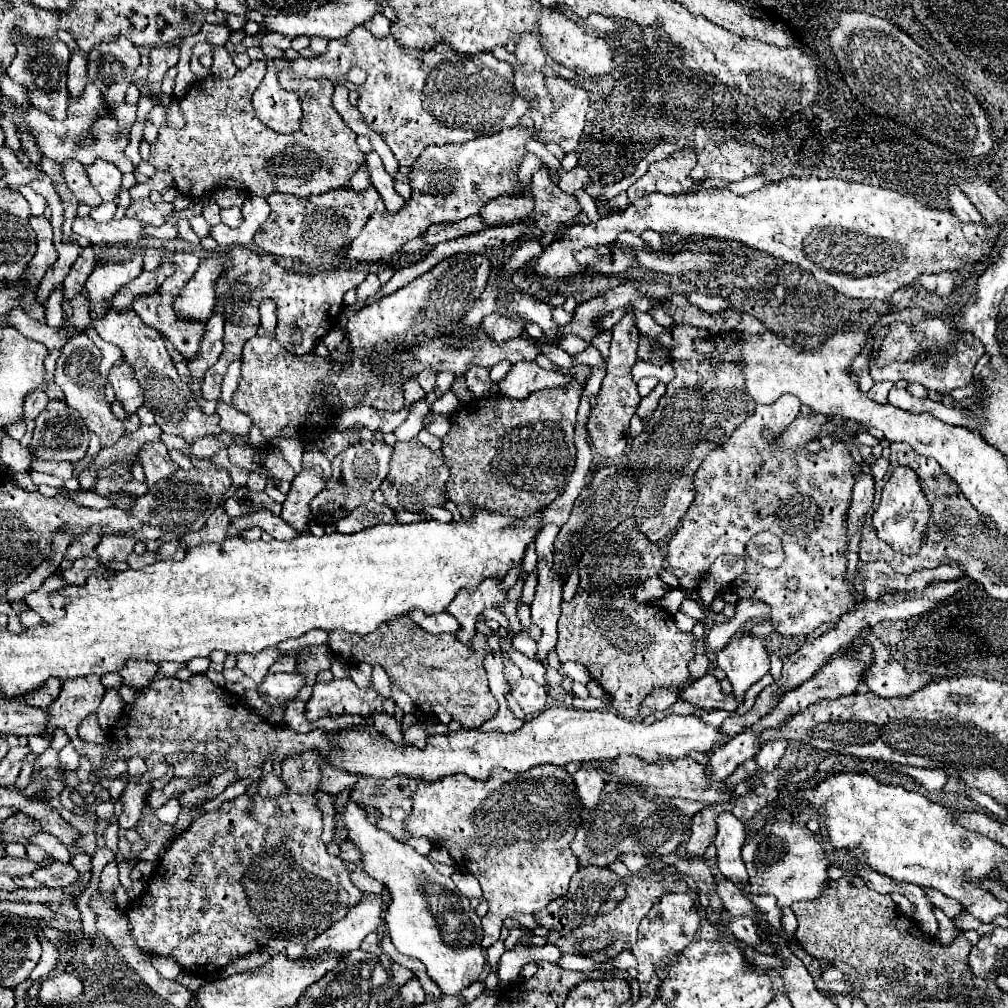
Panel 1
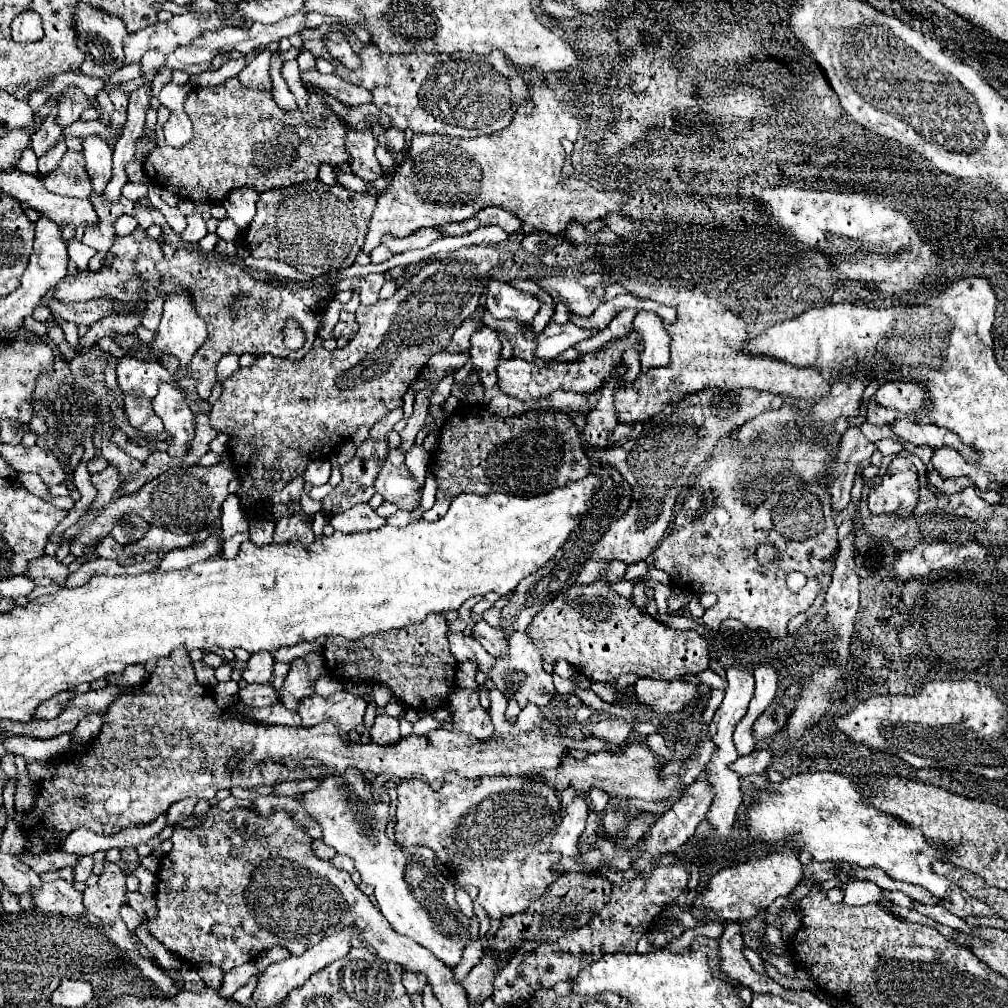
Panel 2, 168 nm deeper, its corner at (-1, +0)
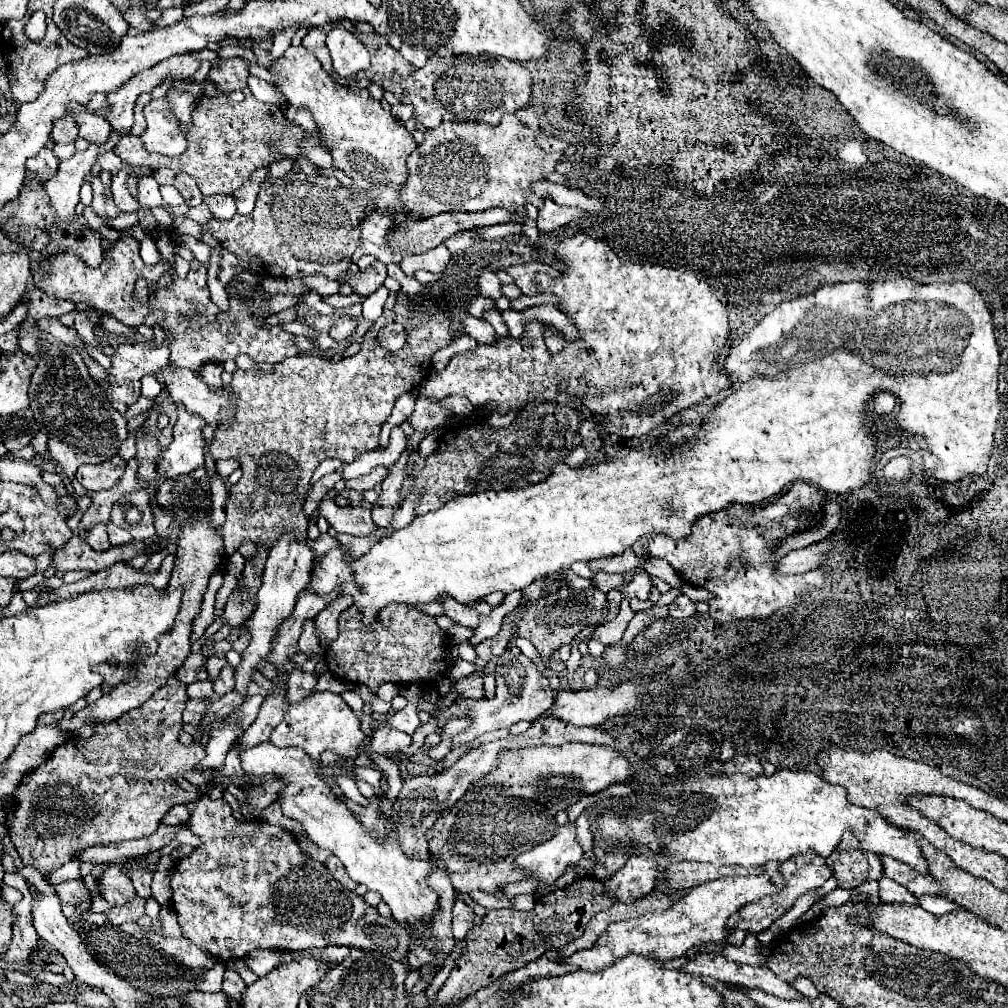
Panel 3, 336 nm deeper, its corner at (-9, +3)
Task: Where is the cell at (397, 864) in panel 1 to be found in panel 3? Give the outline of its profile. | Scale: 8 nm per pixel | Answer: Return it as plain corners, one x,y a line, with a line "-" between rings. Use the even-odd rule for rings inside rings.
233,742
231,748
239,750
239,758
245,774
249,776
271,774
283,782
283,788
279,790
279,798
277,798
283,814
297,820
305,828
305,834
319,848
329,848
343,862
351,880
365,884
369,890
379,892
383,896
383,902
391,908
393,918
397,922
423,920
437,910
437,894
427,886
431,864
413,860
401,852
397,834
393,832
393,824
391,824
391,802
385,798
385,792
379,788
379,778
381,778
379,770
353,766
351,762
343,764
345,760
331,752
325,752
321,754
319,760
313,760
303,748
295,748
295,746
277,748
271,742
261,742
257,746
243,746
239,742

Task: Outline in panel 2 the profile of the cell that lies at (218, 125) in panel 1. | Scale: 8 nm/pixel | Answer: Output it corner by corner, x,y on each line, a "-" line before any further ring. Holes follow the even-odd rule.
231,77
227,79
225,83
217,85
217,87
197,87
193,89
187,99
185,99
185,111
187,115
191,117
193,121
193,137
189,143
185,143
183,147
175,149
175,147
153,147
153,151
147,155
143,167
145,167
145,175
151,183
157,183
159,187
163,189
169,189
173,191
175,195
179,195
181,199
189,199
189,201
195,201
195,203
201,203
201,201
221,201
229,191
233,189
241,189
241,187
251,187
255,191
269,191
269,189
281,189
281,187
291,187
291,185
299,185
299,183
305,183
305,181
315,181
317,179
317,173
319,173
319,165
321,163
329,163
329,165
343,165
343,163
349,163
349,151
345,151
345,123
335,115
335,111
327,105
327,93
313,85
307,89
307,95
309,95
309,109
307,111
283,111
277,107
277,103
273,101
273,95
271,91
257,91
257,89
249,89
249,87
243,87
241,81
237,77

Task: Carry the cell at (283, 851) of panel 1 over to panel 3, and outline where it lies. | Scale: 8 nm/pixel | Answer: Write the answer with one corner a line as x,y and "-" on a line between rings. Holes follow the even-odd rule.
201,794
195,802
189,802
187,810
191,812
189,830
203,840
203,848
193,850
191,856
175,864
171,890
179,926
183,928
183,934
201,950
223,962
243,958
257,948
317,950
327,944
371,950
393,960
403,960
407,956
409,936
405,928
395,920
379,916
379,912
367,906
361,896
355,896
343,884
333,880
321,862
315,862
301,852
295,836
287,830
261,820
239,822
231,816
231,808
223,798
211,800
207,794

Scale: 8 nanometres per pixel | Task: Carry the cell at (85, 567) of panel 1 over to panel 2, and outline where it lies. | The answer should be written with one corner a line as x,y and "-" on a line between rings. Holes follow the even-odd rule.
39,557
35,559
31,565
31,569
27,571
27,577
31,577
37,585
59,585
65,587
67,577
69,577
69,567
63,565
61,561
57,561
55,557

